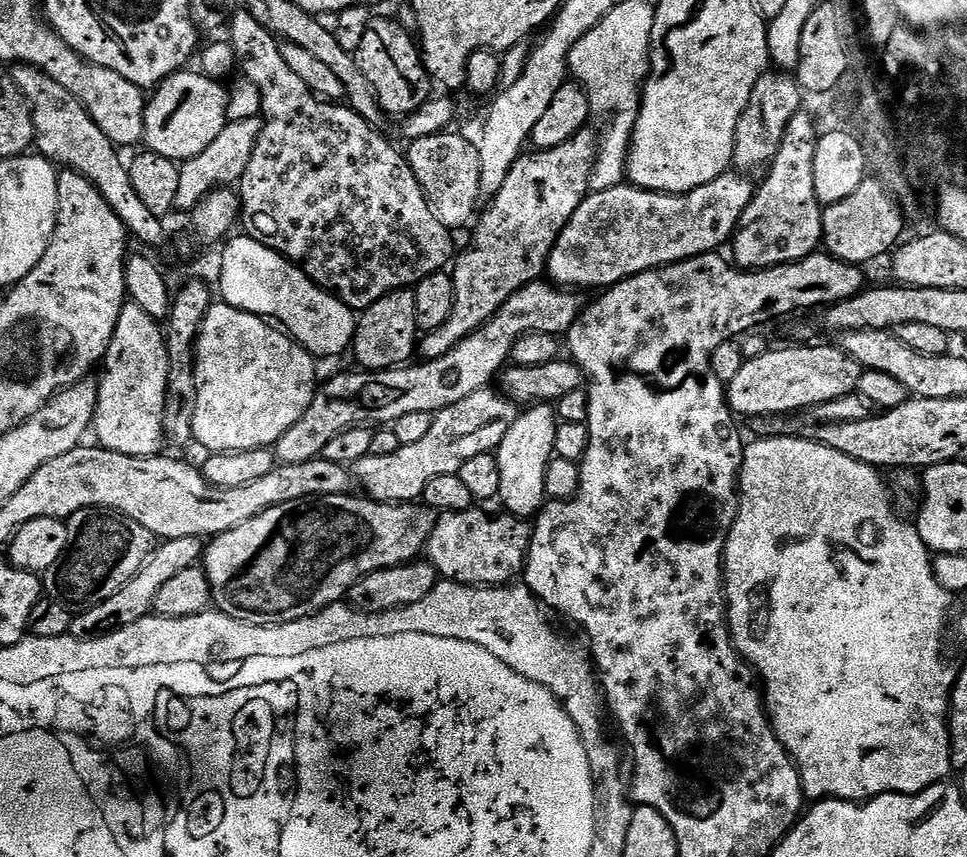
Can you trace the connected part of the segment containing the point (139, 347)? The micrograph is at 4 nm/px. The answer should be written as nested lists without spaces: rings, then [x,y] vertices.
[[[125,303],[122,314],[118,314],[118,326],[114,326],[114,338],[110,342],[108,352],[104,355],[102,361],[102,369],[104,368],[104,377],[99,377],[98,402],[96,403],[96,419],[94,421],[94,436],[98,439],[99,447],[117,452],[118,454],[126,454],[127,456],[154,456],[161,451],[160,448],[166,444],[164,434],[164,403],[166,402],[166,374],[168,373],[168,355],[166,354],[166,342],[164,341],[164,328],[154,318],[150,318],[150,314],[146,314],[146,310],[142,310],[134,303]]]

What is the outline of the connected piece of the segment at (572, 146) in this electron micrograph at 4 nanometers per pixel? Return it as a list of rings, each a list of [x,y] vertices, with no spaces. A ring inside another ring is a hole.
[[[585,126],[578,134],[574,134],[574,138],[570,138],[570,142],[562,142],[562,146],[533,151],[533,156],[528,156],[529,154],[521,155],[520,159],[514,162],[510,174],[506,174],[506,182],[502,182],[502,190],[498,190],[498,194],[491,197],[489,204],[492,205],[490,205],[488,209],[485,207],[483,211],[479,213],[478,219],[475,221],[474,229],[476,228],[476,233],[472,236],[472,248],[466,249],[461,256],[459,253],[459,255],[455,257],[454,263],[451,265],[450,275],[454,282],[454,310],[450,314],[450,318],[446,318],[446,322],[442,322],[442,326],[438,330],[430,330],[429,332],[423,333],[422,339],[418,344],[418,356],[421,361],[442,358],[442,354],[454,350],[454,346],[458,346],[463,340],[470,338],[487,320],[494,318],[494,314],[498,314],[498,310],[518,290],[522,290],[522,286],[526,286],[530,282],[541,279],[541,277],[545,275],[548,259],[554,250],[554,246],[558,242],[558,238],[562,234],[562,230],[568,225],[570,218],[574,218],[574,210],[578,210],[578,206],[582,206],[582,202],[589,194],[592,187],[592,171],[596,165],[596,156],[599,152],[600,141],[597,133],[595,131],[592,133],[591,127]]]

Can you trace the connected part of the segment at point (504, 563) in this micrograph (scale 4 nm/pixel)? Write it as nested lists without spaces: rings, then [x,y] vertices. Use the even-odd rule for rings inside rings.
[[[473,506],[465,512],[442,512],[435,517],[432,532],[426,545],[426,559],[433,564],[443,579],[459,584],[469,584],[475,588],[498,588],[507,586],[523,573],[524,561],[528,558],[528,547],[532,541],[532,524],[518,516],[499,514],[491,516],[483,512],[483,507]]]

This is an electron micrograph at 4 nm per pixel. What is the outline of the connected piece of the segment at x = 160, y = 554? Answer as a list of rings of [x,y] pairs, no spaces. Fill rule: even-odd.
[[[199,536],[174,538],[153,547],[146,562],[142,562],[138,574],[134,574],[134,578],[130,578],[130,582],[126,582],[126,586],[122,586],[122,590],[118,590],[118,594],[110,594],[110,598],[106,598],[106,602],[98,602],[94,607],[84,608],[73,615],[68,635],[79,640],[102,638],[106,634],[117,632],[118,629],[130,626],[143,616],[149,615],[154,606],[154,597],[158,594],[158,590],[162,590],[163,583],[167,582],[169,578],[174,578],[182,570],[197,567],[201,563],[205,547],[205,541]]]

